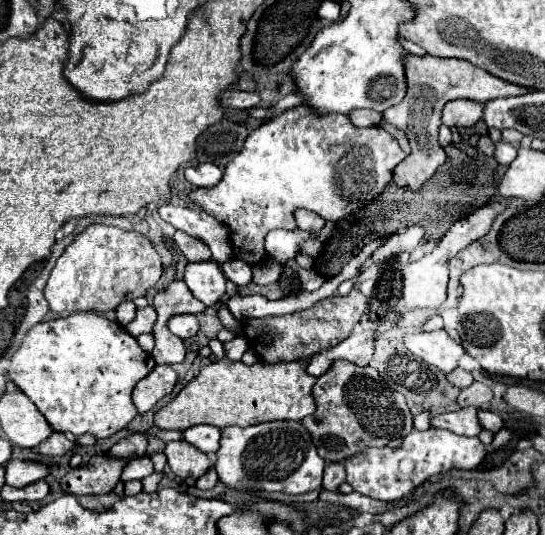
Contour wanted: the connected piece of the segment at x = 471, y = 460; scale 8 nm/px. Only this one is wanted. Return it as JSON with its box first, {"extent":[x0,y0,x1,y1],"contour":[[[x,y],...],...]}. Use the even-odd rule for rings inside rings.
{"extent":[345,429,489,501],"contour":[[[413,429],[403,439],[403,445],[397,447],[397,449],[391,449],[391,447],[381,447],[381,449],[369,447],[369,449],[363,449],[361,453],[355,453],[353,457],[349,457],[349,461],[345,461],[347,483],[361,495],[367,495],[367,497],[373,497],[373,499],[379,499],[379,501],[395,501],[395,499],[405,497],[409,491],[413,491],[413,487],[421,485],[425,479],[429,479],[433,475],[451,471],[453,467],[457,467],[457,469],[475,469],[477,465],[483,463],[487,453],[489,453],[489,447],[485,447],[479,441],[479,437],[455,435],[455,433],[449,433],[449,431],[443,431],[443,429],[429,429],[429,431]]]}

